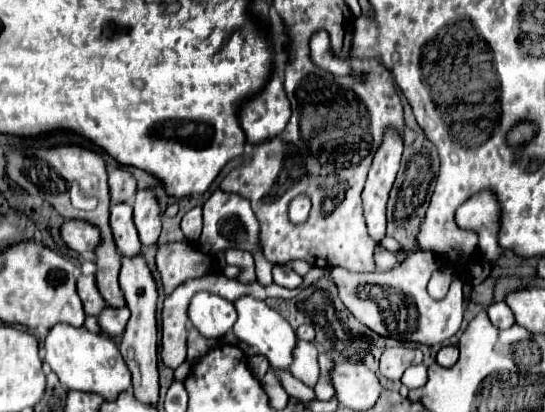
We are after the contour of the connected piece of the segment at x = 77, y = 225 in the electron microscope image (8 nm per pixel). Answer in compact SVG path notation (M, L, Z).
M81 219L65 221L61 235L63 235L63 241L77 253L95 251L95 247L101 243L101 231L93 223L81 221Z

